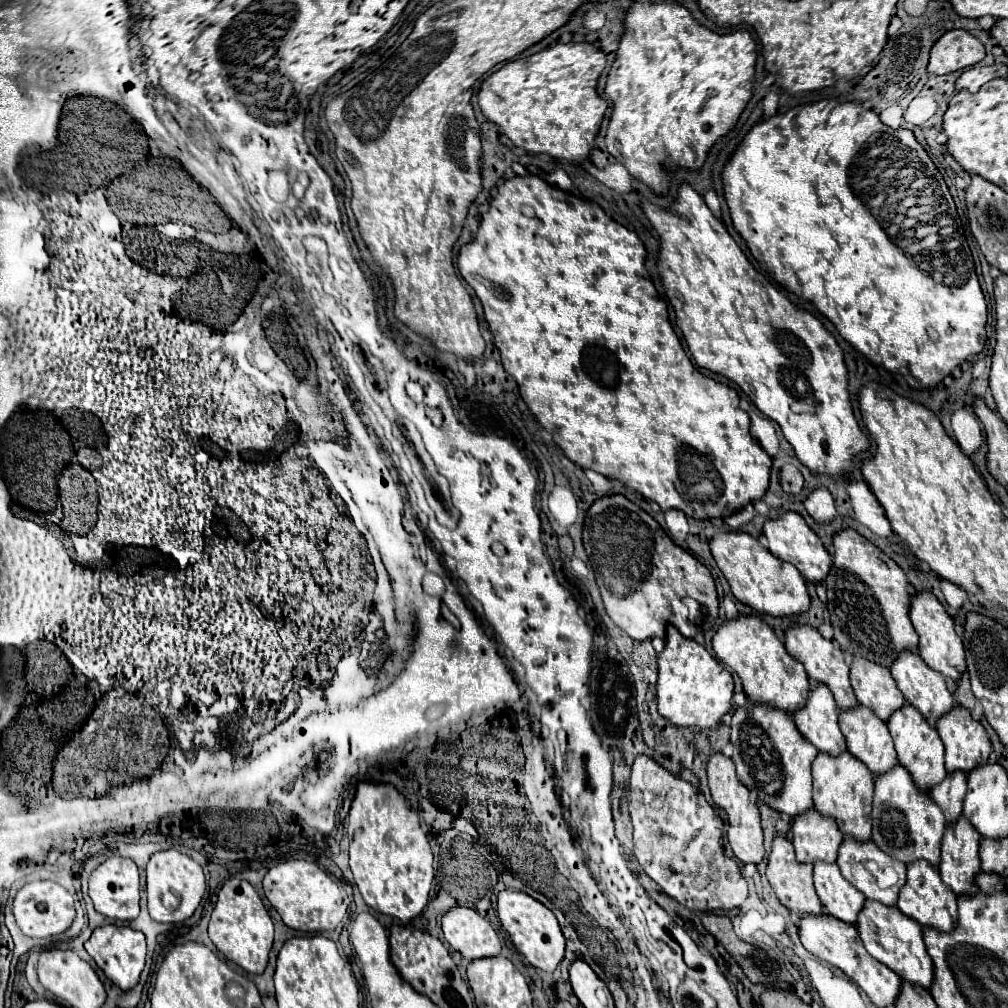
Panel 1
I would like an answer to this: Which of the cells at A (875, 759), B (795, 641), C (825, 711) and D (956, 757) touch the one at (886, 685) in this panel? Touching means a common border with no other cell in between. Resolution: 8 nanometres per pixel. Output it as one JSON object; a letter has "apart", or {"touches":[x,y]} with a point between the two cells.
{"A":{"touches":[874,712]},"B":{"touches":[850,680]},"C":"apart","D":"apart"}

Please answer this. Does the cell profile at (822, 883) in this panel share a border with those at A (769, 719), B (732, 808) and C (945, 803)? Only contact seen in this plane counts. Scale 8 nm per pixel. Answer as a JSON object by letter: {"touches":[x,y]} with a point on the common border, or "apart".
{"A":"apart","B":"apart","C":"apart"}

